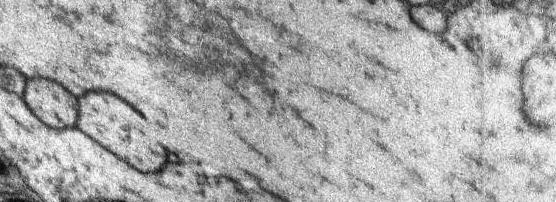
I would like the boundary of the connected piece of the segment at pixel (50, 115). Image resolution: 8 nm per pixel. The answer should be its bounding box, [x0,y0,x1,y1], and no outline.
[22,78,78,127]

